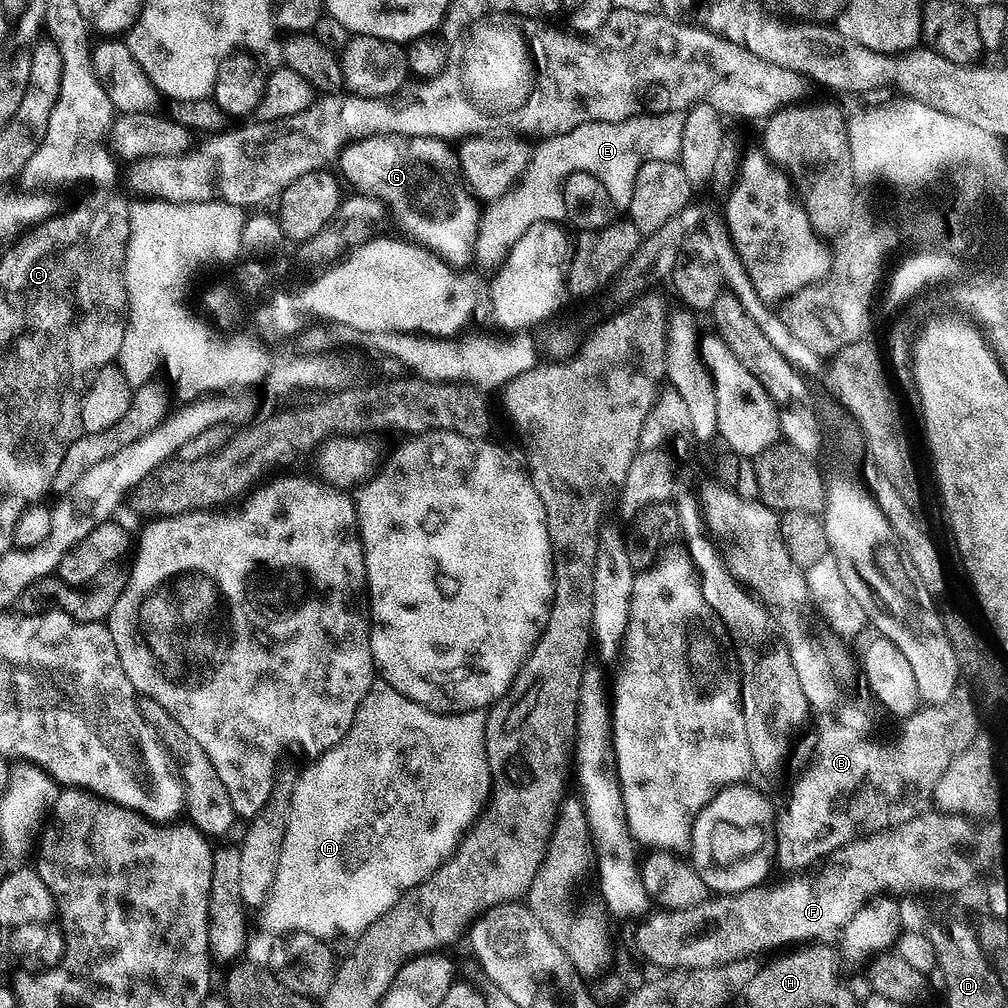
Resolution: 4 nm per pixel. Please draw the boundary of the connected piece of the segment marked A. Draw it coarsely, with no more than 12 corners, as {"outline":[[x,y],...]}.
{"outline":[[377,679],[301,771],[272,934],[365,932],[490,799],[483,711]]}

